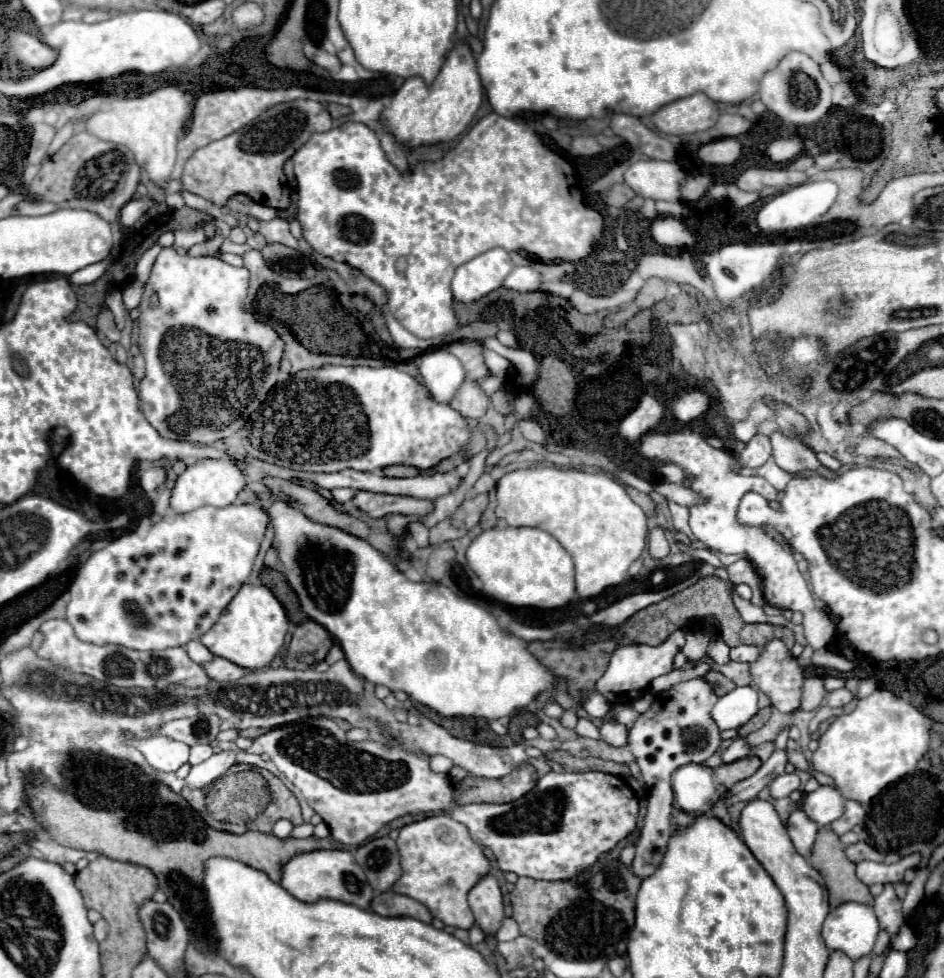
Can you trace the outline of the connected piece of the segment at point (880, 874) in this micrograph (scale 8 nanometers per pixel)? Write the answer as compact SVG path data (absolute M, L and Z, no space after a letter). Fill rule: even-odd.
M902 859L894 865L884 865L884 863L876 863L876 861L860 861L860 863L856 863L856 875L866 885L896 883L896 881L902 881L904 871L908 867L912 867L910 859Z

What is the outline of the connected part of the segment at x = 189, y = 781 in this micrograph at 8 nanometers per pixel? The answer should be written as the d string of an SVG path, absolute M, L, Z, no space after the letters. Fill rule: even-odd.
M220 751L210 759L192 767L190 775L186 777L186 785L192 789L202 789L222 777L232 765L236 763L236 751Z

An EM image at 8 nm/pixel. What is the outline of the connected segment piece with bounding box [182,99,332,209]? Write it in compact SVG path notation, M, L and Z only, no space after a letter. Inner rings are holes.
M296 99L290 103L274 105L246 127L198 149L184 167L182 187L194 195L212 201L218 207L226 205L232 195L246 193L256 203L274 209L288 209L290 189L286 185L286 175L282 167L286 159L290 159L294 151L302 147L302 143L306 143L306 139L314 131L320 133L328 129L332 129L332 117L318 101Z

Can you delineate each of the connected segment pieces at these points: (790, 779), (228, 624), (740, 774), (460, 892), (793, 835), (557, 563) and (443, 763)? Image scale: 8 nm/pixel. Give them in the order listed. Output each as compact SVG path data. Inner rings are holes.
M784 773L778 775L772 783L770 783L770 793L772 797L786 797L790 795L794 789L800 787L800 779L796 773Z
M244 583L238 591L238 595L228 603L228 607L222 611L218 621L212 625L208 633L202 635L202 643L218 657L224 657L240 667L246 669L264 669L268 667L276 653L280 651L284 637L288 631L288 619L284 613L284 607L274 597L274 593L264 585L250 585Z
M744 757L744 759L738 759L734 763L724 763L716 769L712 767L706 767L706 765L684 765L680 769L674 771L672 775L672 789L674 789L674 807L676 809L682 809L684 813L688 815L702 815L706 811L710 811L710 807L720 799L722 795L722 787L724 789L730 789L734 787L738 781L742 779L748 779L750 775L754 775L760 767L760 759L758 757Z
M432 815L404 825L396 845L400 851L402 877L392 889L426 905L444 925L470 929L474 925L474 915L468 907L466 895L482 875L490 873L490 863L484 857L482 847L472 841L466 827L448 815Z
M794 807L788 817L788 835L802 857L810 857L810 847L814 845L814 835L818 833L818 825L800 809Z
M492 527L482 531L468 547L466 561L482 581L482 593L512 605L558 609L576 595L574 563L568 551L550 533L534 527Z
M434 755L434 757L432 757L432 767L434 767L434 771L448 773L448 771L454 767L454 763L452 763L452 759L448 759L448 757L444 757L444 755Z

